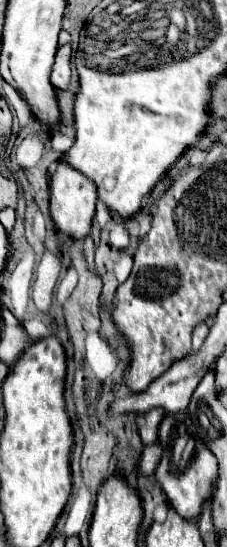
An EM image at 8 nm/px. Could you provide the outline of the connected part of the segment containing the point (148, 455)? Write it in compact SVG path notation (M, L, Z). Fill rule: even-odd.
M160 441L144 447L142 457L140 457L140 473L142 473L142 475L152 475L154 469L156 469L156 465L160 463L160 457L162 457Z

